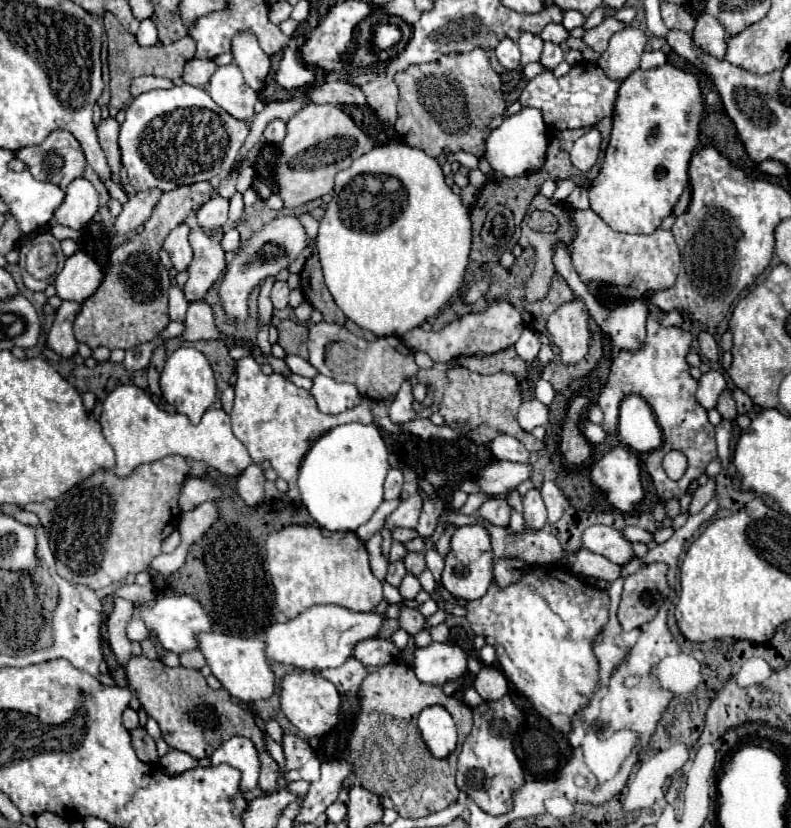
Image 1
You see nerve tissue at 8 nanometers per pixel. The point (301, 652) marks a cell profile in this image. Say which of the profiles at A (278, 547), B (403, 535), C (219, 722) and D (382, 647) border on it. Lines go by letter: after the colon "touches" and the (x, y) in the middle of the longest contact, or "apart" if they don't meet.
A: touches (332, 604)
B: apart
C: apart
D: touches (358, 642)

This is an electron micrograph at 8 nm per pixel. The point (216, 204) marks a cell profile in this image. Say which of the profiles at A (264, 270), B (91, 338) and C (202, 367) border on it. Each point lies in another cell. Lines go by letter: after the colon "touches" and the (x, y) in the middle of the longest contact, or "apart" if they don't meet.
A: apart
B: touches (206, 202)
C: apart

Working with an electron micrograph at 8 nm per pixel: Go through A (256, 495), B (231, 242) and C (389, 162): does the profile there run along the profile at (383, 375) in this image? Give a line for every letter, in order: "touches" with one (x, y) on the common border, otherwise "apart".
A: apart
B: apart
C: touches (390, 335)

